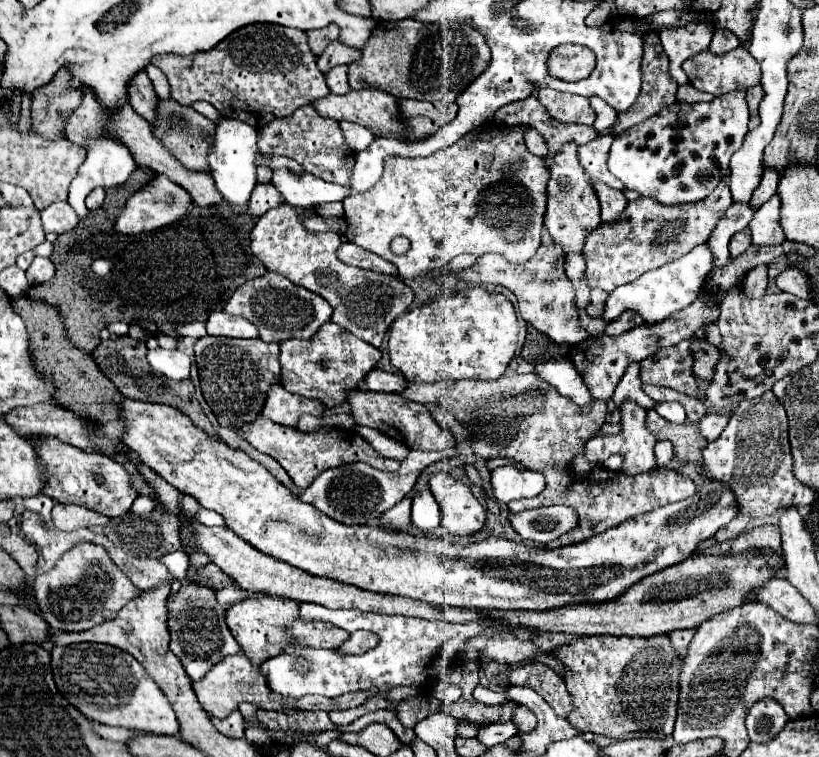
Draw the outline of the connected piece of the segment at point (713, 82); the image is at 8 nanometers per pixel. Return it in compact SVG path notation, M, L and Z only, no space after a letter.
M736 48L732 52L726 52L722 56L718 54L712 54L708 50L704 50L702 54L696 54L694 58L688 58L684 64L682 64L682 70L686 72L690 84L696 88L696 90L702 90L702 92L710 92L714 96L720 96L720 94L726 94L730 90L738 90L742 86L754 86L760 82L760 66L758 62L754 60L754 56L748 52L748 50L742 50L742 48Z

